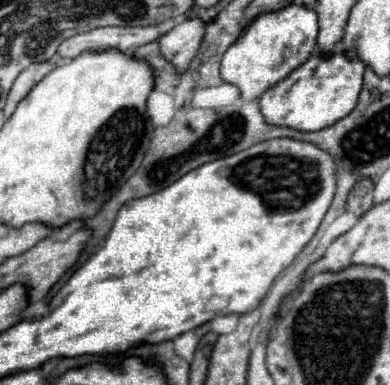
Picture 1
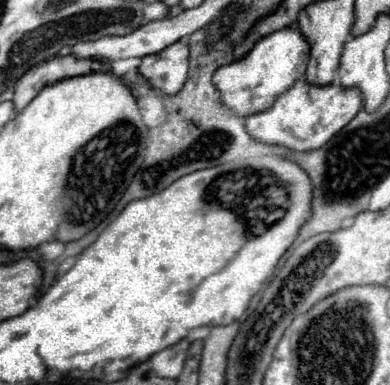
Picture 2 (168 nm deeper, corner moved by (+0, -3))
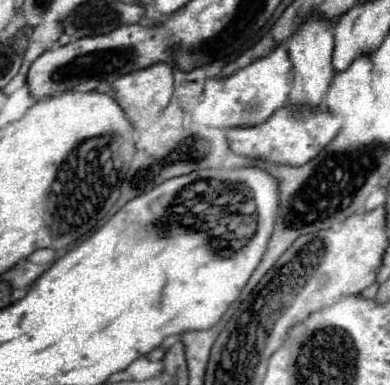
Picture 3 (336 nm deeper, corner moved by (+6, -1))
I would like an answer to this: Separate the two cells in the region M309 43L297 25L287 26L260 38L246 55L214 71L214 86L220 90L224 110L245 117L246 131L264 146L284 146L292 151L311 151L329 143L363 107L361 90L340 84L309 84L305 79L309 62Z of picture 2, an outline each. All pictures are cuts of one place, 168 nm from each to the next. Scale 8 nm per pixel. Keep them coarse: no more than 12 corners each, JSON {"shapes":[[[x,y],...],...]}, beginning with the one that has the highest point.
{"shapes":[[[295,24],[218,67],[224,110],[248,117],[305,79]],[[297,82],[245,117],[264,146],[311,151],[363,107],[361,90]]]}

